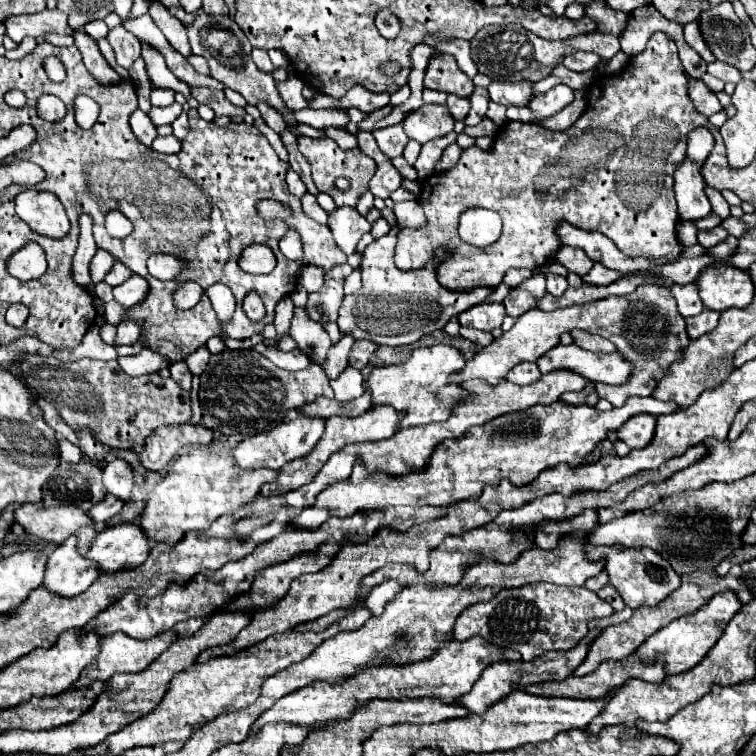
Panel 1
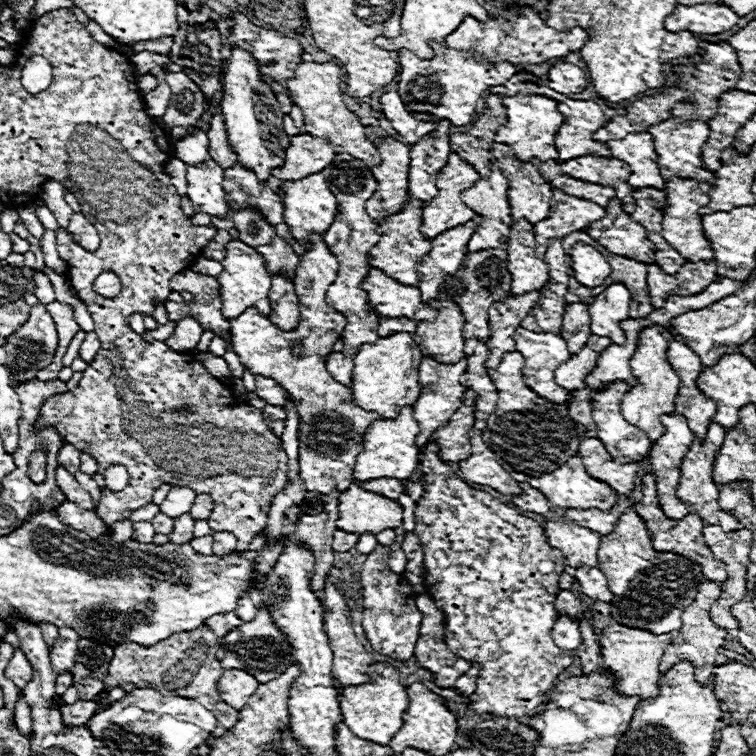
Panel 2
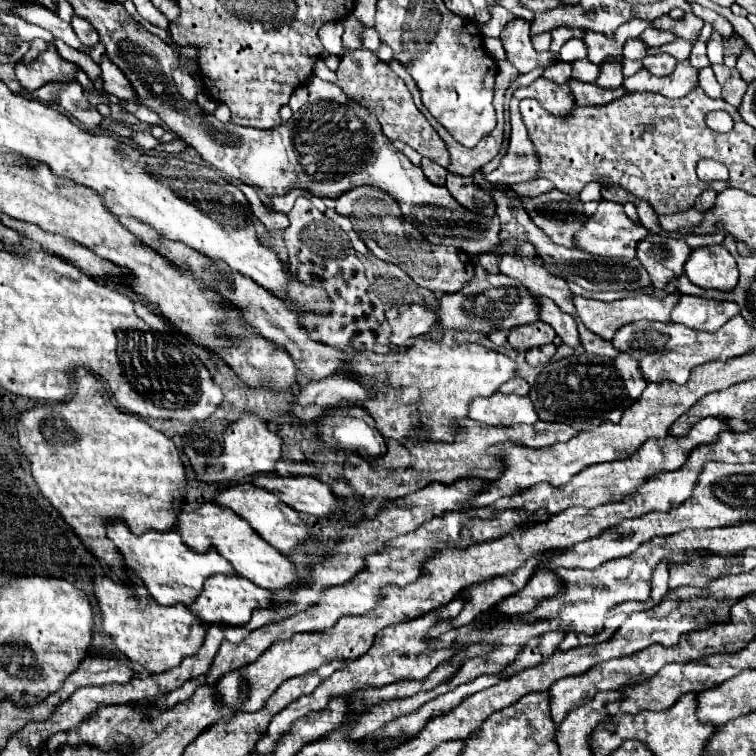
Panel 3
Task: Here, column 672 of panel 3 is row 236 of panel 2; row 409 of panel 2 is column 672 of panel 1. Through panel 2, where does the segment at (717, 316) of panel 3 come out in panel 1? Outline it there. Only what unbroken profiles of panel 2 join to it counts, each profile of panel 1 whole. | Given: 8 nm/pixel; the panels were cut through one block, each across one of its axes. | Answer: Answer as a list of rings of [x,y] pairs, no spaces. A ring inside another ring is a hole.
[[[642,284],[636,292],[628,296],[610,296],[590,304],[574,304],[568,308],[558,308],[554,312],[544,310],[528,310],[522,314],[516,324],[496,338],[490,346],[482,348],[472,360],[466,362],[464,370],[450,376],[450,382],[461,384],[470,379],[486,380],[490,384],[498,384],[506,378],[508,370],[518,362],[536,362],[544,352],[558,344],[560,334],[570,332],[574,328],[586,330],[590,334],[598,334],[610,340],[626,360],[630,360],[636,368],[630,380],[622,386],[595,383],[598,398],[608,400],[612,406],[622,406],[630,396],[650,396],[660,376],[668,372],[668,366],[678,358],[678,352],[684,344],[688,344],[684,318],[676,310],[676,300],[670,296],[668,288],[660,288],[654,284]]]

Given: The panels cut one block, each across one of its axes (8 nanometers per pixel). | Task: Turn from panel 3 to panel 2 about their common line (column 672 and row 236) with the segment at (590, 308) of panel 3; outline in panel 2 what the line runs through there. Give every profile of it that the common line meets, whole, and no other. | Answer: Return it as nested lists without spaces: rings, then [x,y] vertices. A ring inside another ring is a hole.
[[[322,174],[310,176],[308,180],[300,180],[300,182],[282,182],[280,190],[284,198],[284,222],[288,224],[288,228],[292,230],[292,236],[300,244],[308,242],[310,232],[324,234],[328,230],[328,224],[332,224],[336,216],[336,198],[328,190],[328,184]]]

